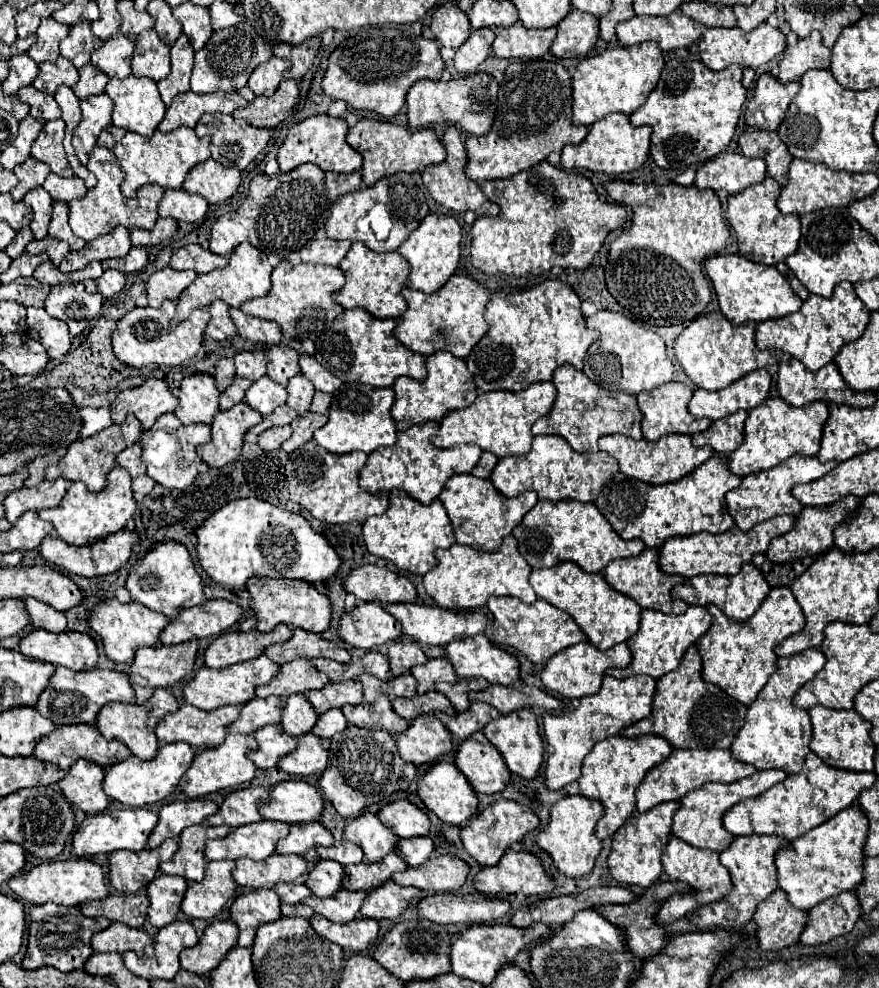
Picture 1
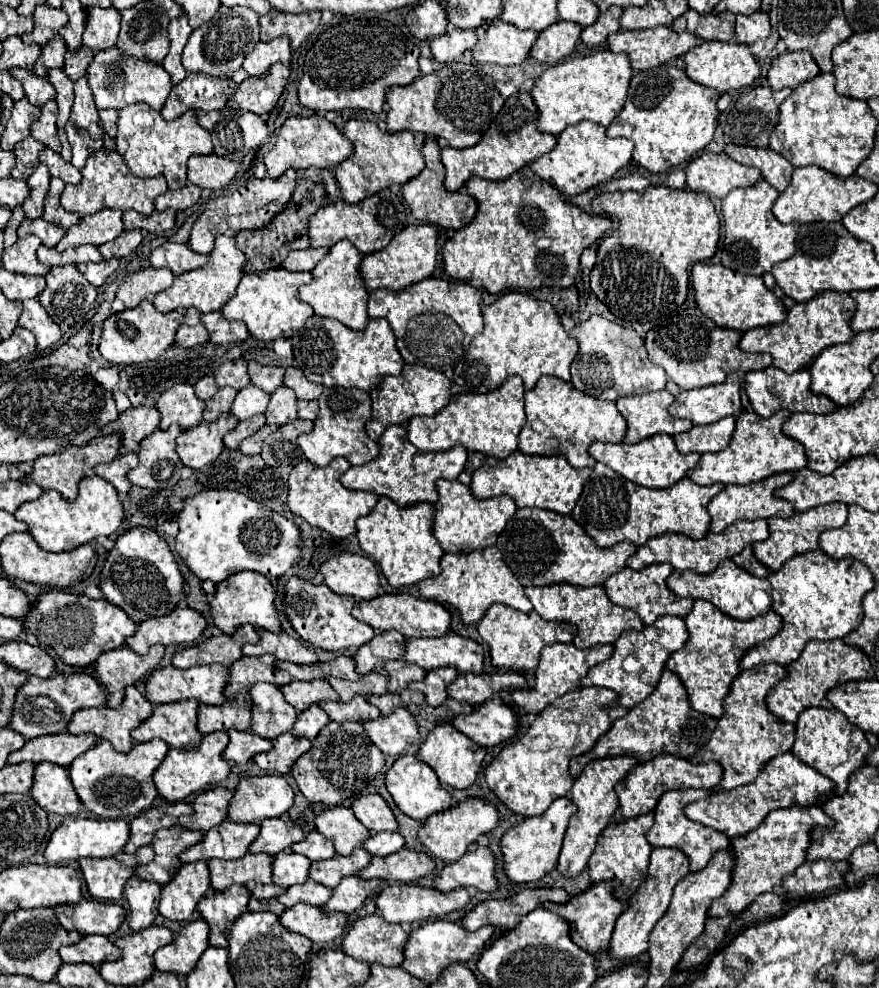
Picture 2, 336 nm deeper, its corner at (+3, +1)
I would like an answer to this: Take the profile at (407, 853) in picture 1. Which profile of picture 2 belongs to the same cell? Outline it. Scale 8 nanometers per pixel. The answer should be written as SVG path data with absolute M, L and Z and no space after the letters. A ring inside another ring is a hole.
M378 832L362 842L362 848L368 850L372 856L388 856L402 850L404 844L406 840L398 832Z

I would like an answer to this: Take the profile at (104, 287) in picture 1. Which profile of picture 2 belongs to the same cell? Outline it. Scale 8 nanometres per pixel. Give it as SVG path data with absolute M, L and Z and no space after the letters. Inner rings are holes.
M110 258L110 260L102 260L98 264L78 264L78 270L86 276L86 280L92 286L102 286L106 282L106 278L118 268L118 258Z

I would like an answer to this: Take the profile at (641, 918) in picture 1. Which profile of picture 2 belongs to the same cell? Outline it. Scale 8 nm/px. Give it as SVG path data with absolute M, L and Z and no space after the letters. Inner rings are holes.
M598 882L598 884L592 884L586 892L572 896L570 902L566 902L566 904L548 902L544 908L562 916L562 918L566 918L566 922L570 924L570 938L582 950L586 950L588 954L606 952L608 944L610 944L612 930L614 930L614 922L622 914L622 910L628 906L626 902L620 902L620 900L614 898L614 888L616 886L618 886L618 882Z

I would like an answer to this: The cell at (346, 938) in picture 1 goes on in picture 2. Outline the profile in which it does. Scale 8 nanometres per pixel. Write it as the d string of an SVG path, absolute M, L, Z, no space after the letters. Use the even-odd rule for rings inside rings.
M300 902L298 906L284 910L278 920L290 932L302 934L312 942L328 942L344 934L348 916L342 912L324 912L318 910L318 906Z

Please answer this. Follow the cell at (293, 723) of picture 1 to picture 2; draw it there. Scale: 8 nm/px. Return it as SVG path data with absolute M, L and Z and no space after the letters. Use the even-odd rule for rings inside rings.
M274 684L250 686L252 696L252 722L250 730L260 738L274 740L284 732L290 732L296 722L296 710L284 700L280 688Z

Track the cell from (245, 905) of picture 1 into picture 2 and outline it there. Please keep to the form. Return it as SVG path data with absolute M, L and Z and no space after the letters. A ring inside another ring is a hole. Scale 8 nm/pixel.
M230 886L224 892L210 892L204 896L198 904L198 910L202 918L210 926L208 942L218 948L226 948L228 932L234 924L234 920L248 910L250 892L246 886Z

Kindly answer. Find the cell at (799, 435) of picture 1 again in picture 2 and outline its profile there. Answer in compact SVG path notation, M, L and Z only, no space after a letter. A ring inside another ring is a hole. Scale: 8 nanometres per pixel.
M778 410L770 418L760 418L754 412L742 412L736 418L736 430L728 448L700 456L698 466L688 472L688 478L696 484L752 484L764 480L766 476L780 474L780 472L798 472L806 466L806 454L800 442L782 434L782 424L790 418L788 410Z

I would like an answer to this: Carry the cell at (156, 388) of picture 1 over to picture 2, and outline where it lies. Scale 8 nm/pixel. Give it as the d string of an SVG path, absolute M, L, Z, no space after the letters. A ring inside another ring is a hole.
M134 406L120 414L116 422L110 422L102 428L102 434L118 434L120 436L120 454L136 452L142 438L152 434L158 428L160 414L156 408Z

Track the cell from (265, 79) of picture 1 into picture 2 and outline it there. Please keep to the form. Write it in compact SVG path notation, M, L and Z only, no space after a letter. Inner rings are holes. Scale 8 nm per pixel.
M274 38L270 42L258 42L254 50L244 58L242 68L250 76L262 76L274 62L282 62L284 66L290 64L290 40L288 38Z

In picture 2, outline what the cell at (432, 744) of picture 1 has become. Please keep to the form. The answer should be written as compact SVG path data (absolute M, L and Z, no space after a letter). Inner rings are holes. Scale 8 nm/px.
M398 708L388 716L364 722L368 738L382 750L382 754L402 756L410 744L420 742L420 732L408 708Z

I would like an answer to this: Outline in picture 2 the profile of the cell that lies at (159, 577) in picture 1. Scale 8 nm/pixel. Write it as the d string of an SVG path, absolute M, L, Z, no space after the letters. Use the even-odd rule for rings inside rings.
M142 526L118 536L102 568L100 590L110 604L120 606L136 624L154 616L170 614L178 602L186 598L182 588L182 574L166 540L154 530Z

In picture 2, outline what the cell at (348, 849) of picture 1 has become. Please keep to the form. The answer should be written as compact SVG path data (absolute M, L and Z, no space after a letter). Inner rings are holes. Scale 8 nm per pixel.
M316 830L310 832L310 834L306 834L306 838L304 838L302 842L294 844L294 846L292 846L292 852L298 852L298 854L310 858L312 862L314 862L314 860L328 860L328 858L332 858L332 856L336 854L332 842L330 842L328 838L324 838L324 836L322 836L320 832L316 832Z

